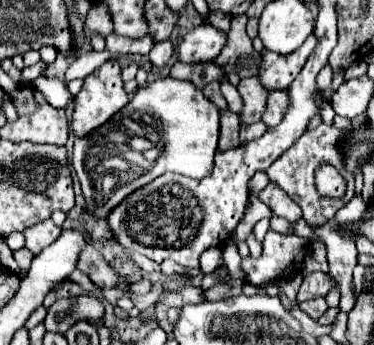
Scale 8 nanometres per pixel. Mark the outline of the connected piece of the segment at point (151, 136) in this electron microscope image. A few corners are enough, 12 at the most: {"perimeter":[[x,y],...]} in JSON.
{"perimeter":[[190,81],[138,87],[74,139],[88,211],[166,171],[206,177],[220,109]]}

